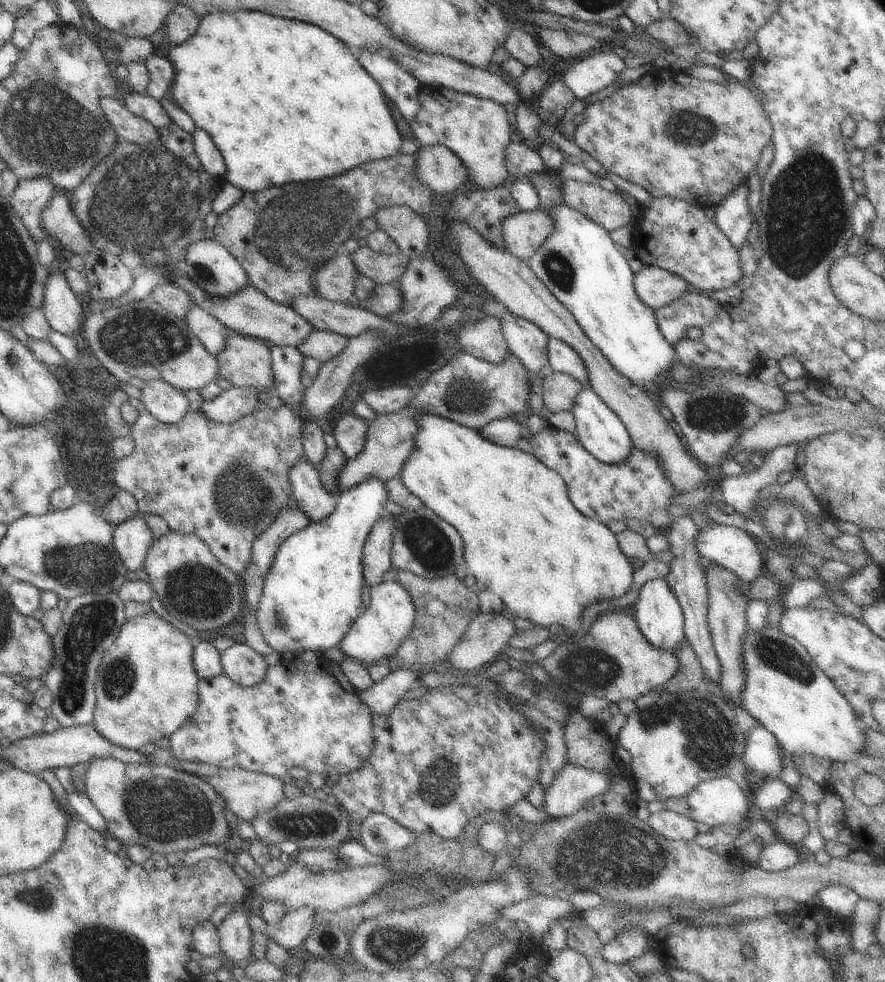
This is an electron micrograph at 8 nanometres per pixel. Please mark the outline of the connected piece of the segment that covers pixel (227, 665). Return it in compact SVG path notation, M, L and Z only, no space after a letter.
M236 643L220 656L223 675L239 686L252 687L266 677L269 666L265 657L246 644Z

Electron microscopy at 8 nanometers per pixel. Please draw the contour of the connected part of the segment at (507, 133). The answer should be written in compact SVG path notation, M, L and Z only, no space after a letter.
M435 83L423 84L418 94L420 110L410 127L423 143L437 143L454 152L468 170L468 187L492 190L510 177L506 167L506 148L515 133L512 116L494 100L462 93Z

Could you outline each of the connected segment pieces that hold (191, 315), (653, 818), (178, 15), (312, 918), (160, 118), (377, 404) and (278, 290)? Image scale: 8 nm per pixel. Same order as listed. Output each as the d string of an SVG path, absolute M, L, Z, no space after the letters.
M194 305L186 314L186 324L188 328L196 334L196 338L202 342L206 351L216 357L226 346L226 338L231 331L224 327L224 324L208 314L204 308Z
M667 809L650 815L647 824L652 830L670 838L670 840L691 842L695 841L699 834L696 822L692 818Z
M184 4L176 6L173 11L169 12L163 25L167 31L168 40L165 45L175 47L186 42L188 38L196 34L200 20L202 17L198 16L196 12L192 12L190 6L184 6Z
M310 906L288 912L280 920L279 928L274 932L271 940L286 950L300 946L319 922L317 916L318 913L314 912Z
M129 92L123 106L135 116L150 122L158 131L173 123L161 102L146 93Z
M378 388L364 392L362 401L368 404L378 417L403 410L415 395L410 394L410 390L406 388Z
M416 153L406 156L399 154L360 164L340 176L320 182L292 182L288 186L266 188L262 192L244 193L239 202L219 216L213 228L214 241L222 244L240 262L248 274L248 282L252 284L252 288L261 291L273 302L290 307L294 298L315 294L314 274L336 257L343 250L344 242L350 239L350 234L364 220L373 217L380 208L402 205L420 217L432 210L434 195L426 184L422 184L422 180L418 180L416 162Z

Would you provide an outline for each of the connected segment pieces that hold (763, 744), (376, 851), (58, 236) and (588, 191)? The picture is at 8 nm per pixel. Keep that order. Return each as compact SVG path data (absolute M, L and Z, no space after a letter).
M761 725L753 726L746 735L746 750L742 758L742 780L748 788L756 788L762 780L781 778L784 764L782 746L778 740Z
M383 813L370 814L355 836L370 854L384 856L408 848L419 839L417 833L403 828Z
M55 190L50 204L42 210L42 228L56 240L57 250L66 248L68 252L85 258L93 250L92 240L72 212L71 196L70 191Z
M565 180L560 186L567 206L582 212L608 233L632 221L630 204L610 190L578 180Z

